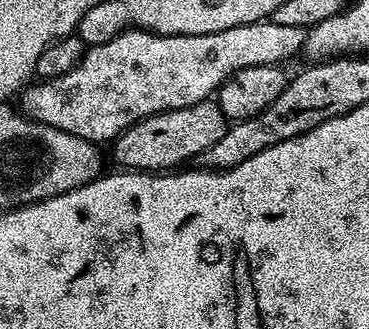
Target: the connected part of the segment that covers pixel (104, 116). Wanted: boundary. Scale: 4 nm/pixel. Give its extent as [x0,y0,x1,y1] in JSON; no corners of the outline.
[18,21,307,145]

